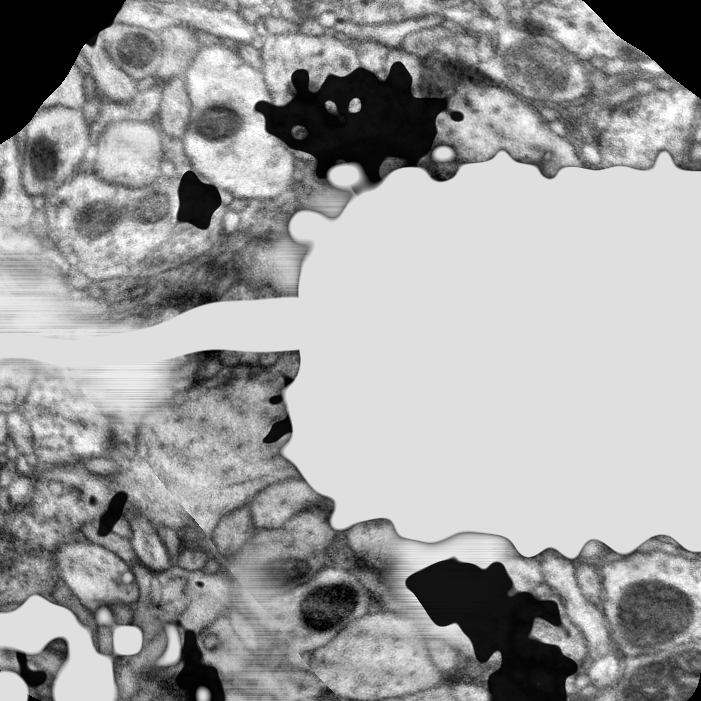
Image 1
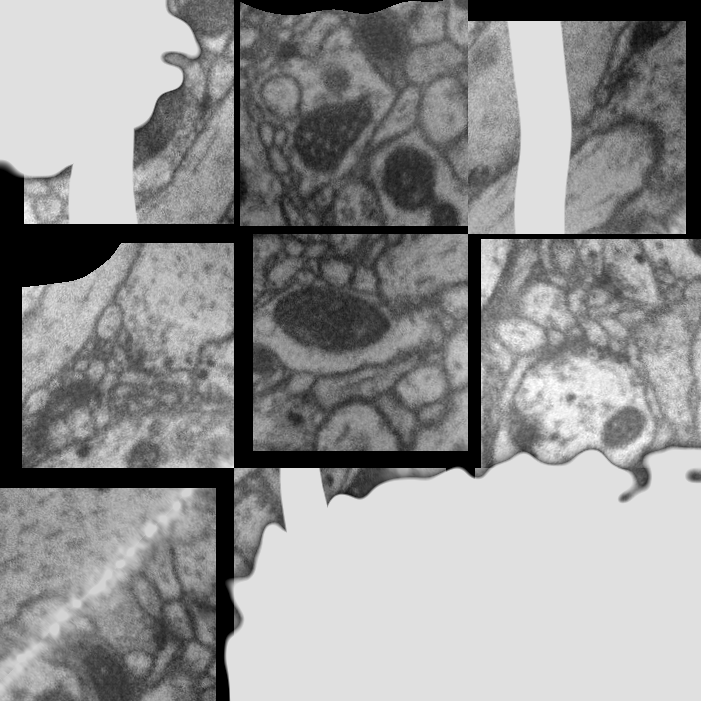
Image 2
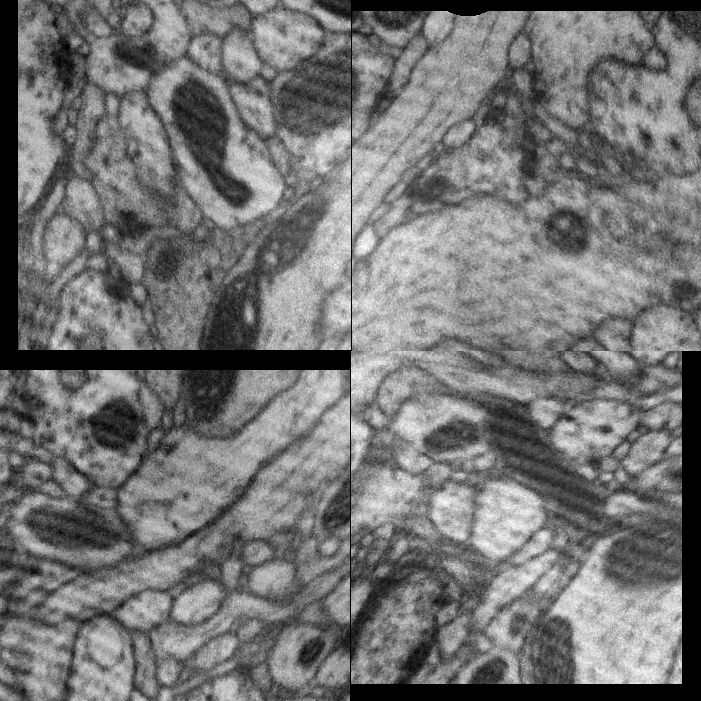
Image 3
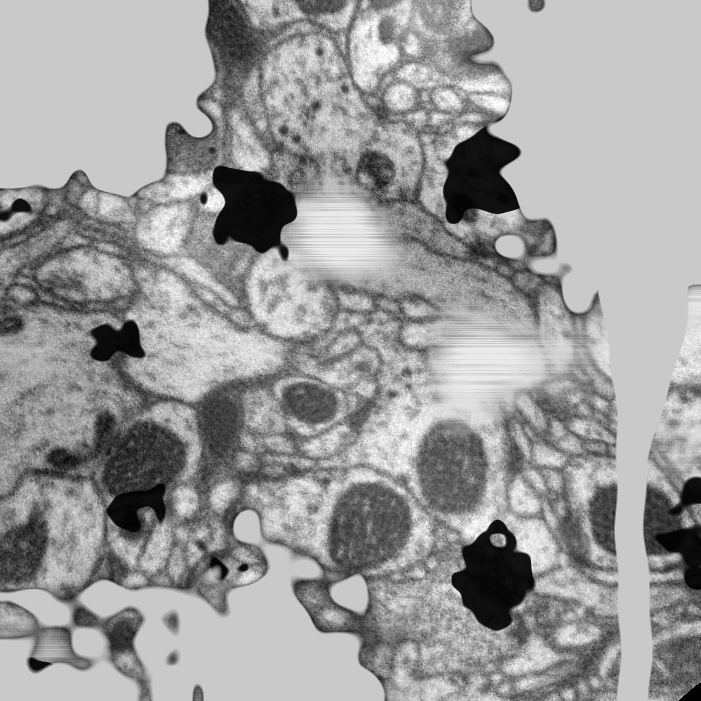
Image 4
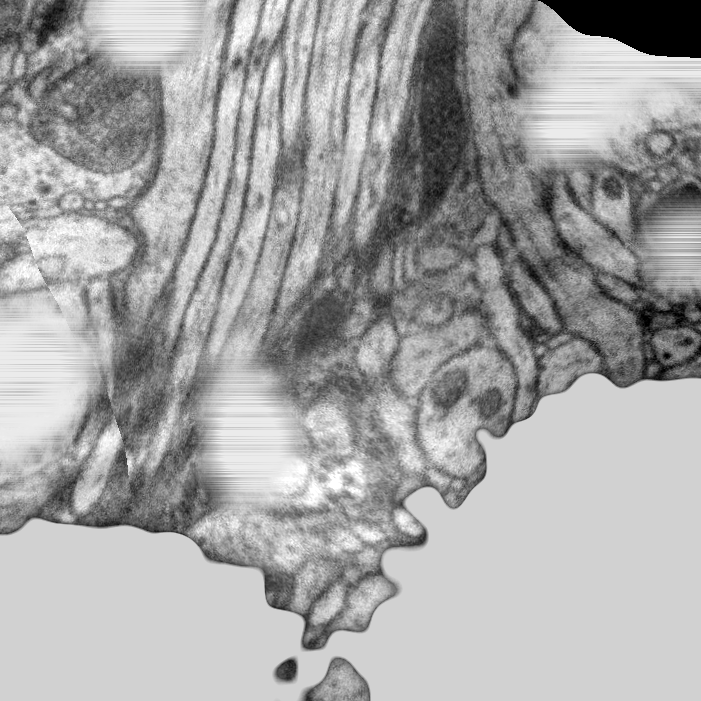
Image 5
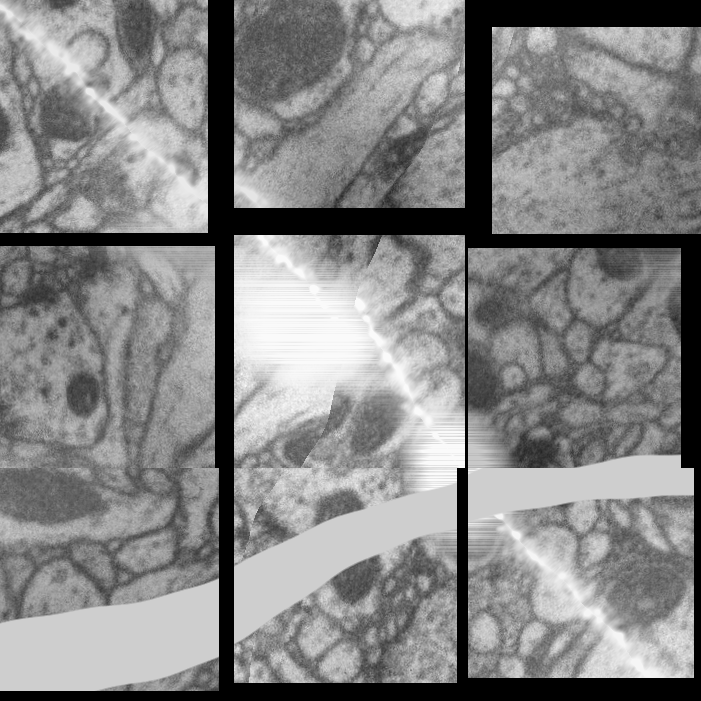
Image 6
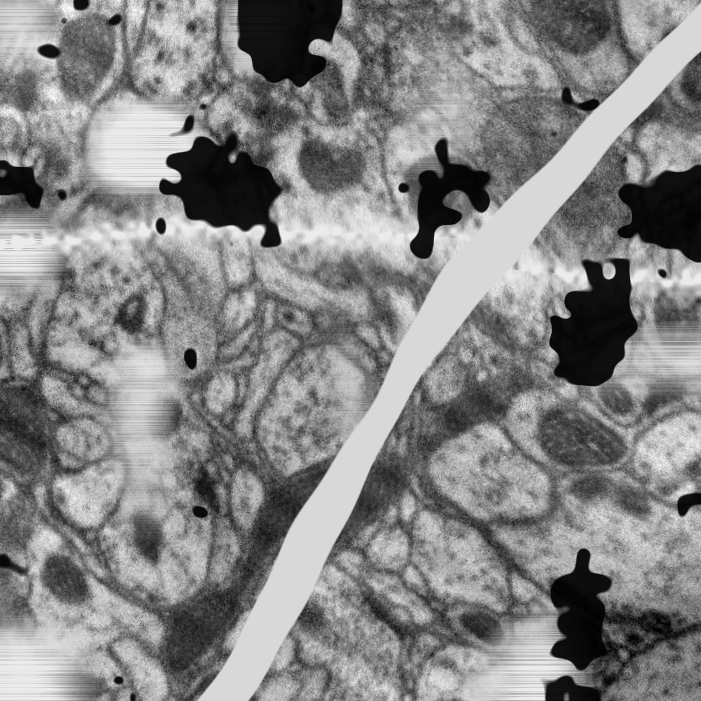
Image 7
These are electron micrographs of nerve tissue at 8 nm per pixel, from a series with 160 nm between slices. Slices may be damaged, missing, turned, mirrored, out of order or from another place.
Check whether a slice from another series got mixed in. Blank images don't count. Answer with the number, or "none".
5

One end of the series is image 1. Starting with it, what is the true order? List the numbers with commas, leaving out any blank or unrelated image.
1, 3, 2, 6, 4, 7

